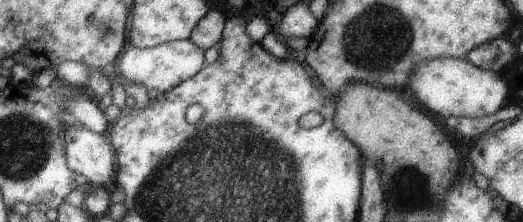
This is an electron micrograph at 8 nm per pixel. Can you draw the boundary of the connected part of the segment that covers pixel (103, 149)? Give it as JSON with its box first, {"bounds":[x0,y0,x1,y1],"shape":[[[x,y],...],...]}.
{"bounds":[62,123,116,185],"shape":[[[63,123],[62,138],[66,166],[71,171],[95,185],[113,184],[116,157],[105,134]]]}

